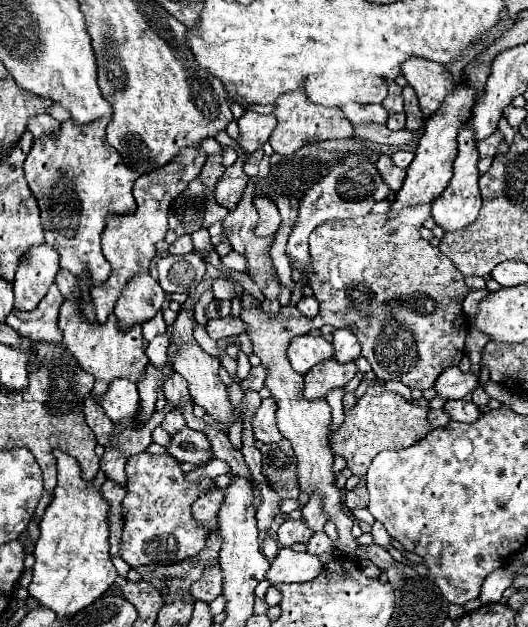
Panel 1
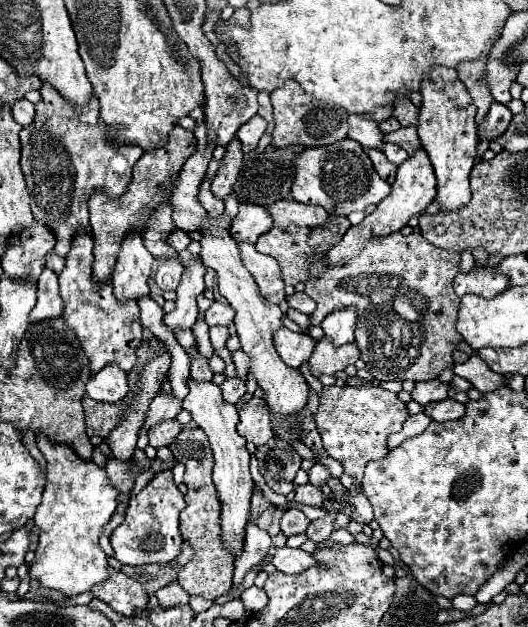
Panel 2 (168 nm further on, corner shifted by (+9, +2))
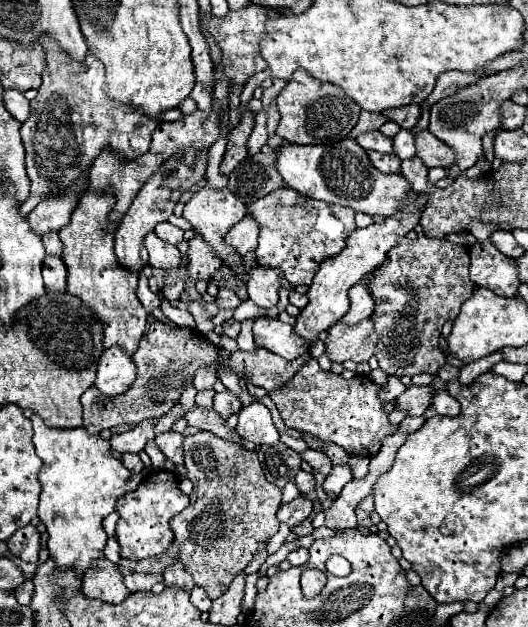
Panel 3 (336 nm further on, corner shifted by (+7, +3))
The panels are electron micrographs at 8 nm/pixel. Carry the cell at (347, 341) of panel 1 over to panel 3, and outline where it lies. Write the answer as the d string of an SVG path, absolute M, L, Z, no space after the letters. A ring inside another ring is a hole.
M373 275L363 277L363 281L361 281L359 285L355 285L355 287L349 291L351 309L349 309L347 315L341 319L343 323L355 325L355 323L359 323L361 319L373 315L373 311L375 311L375 301L373 301L373 297L371 297L371 293L369 293L369 289L367 289L371 277L373 277Z

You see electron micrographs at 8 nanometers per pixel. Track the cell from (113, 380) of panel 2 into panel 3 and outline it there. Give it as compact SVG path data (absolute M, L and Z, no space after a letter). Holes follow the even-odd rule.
M119 347L105 349L97 367L95 387L107 397L125 393L137 377L137 367L133 359Z

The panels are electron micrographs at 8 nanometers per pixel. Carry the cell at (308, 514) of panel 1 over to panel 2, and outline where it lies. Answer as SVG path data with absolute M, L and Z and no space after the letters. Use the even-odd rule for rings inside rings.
M305 484L305 486L295 488L295 502L305 504L305 506L313 506L313 508L323 508L325 496L323 496L321 488L317 488L313 484Z

